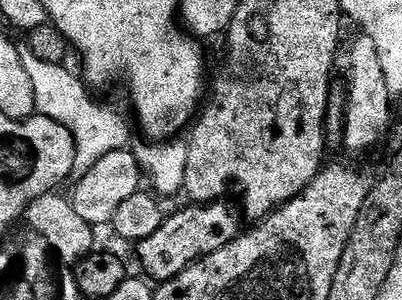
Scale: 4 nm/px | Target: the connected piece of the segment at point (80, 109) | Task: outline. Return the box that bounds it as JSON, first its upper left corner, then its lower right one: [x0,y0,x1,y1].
[20,47,129,179]

